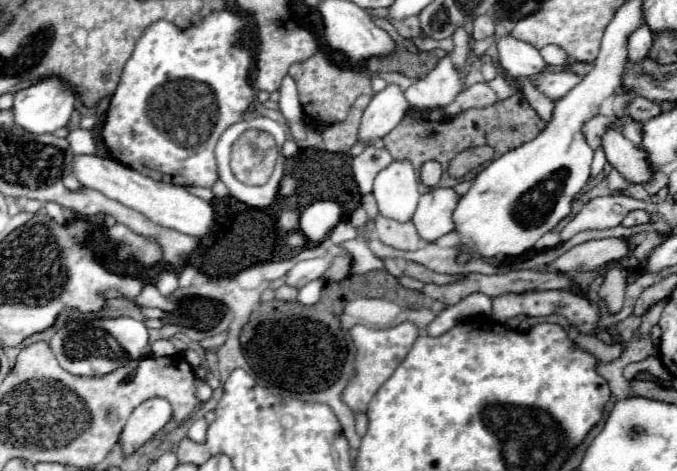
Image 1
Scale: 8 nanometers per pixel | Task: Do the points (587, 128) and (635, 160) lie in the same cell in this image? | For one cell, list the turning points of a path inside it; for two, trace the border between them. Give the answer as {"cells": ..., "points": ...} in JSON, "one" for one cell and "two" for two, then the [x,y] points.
{"cells":"two","points":[[602,147],[601,138],[603,132],[605,132],[605,130],[609,126],[614,126],[615,128],[618,128],[620,131],[622,131]]}

